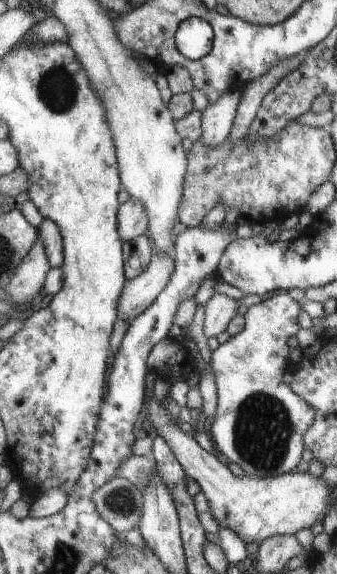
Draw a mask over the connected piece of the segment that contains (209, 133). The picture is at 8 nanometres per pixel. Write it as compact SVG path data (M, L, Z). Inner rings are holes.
M240 88L231 90L225 93L219 101L209 104L203 110L204 132L199 139L204 141L206 145L216 147L227 140L232 130L233 121L236 120L236 112L239 109L241 97Z

